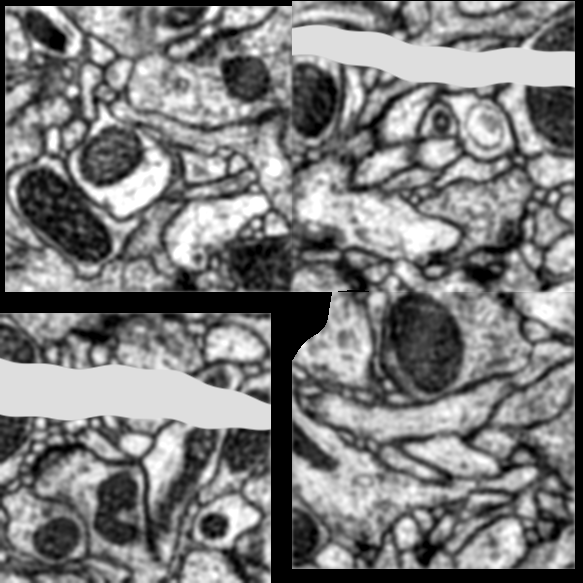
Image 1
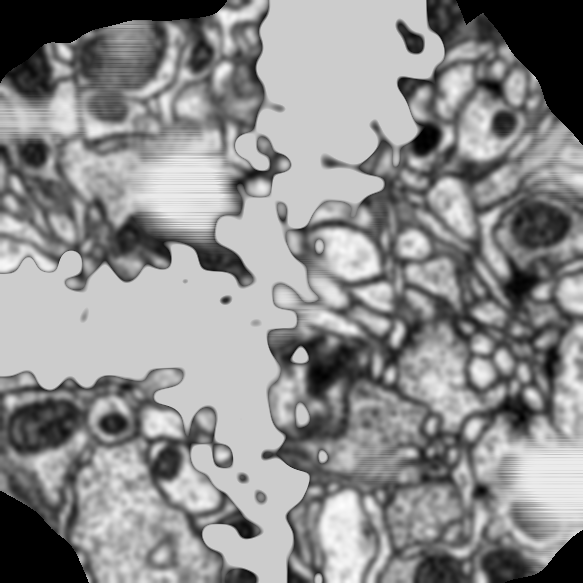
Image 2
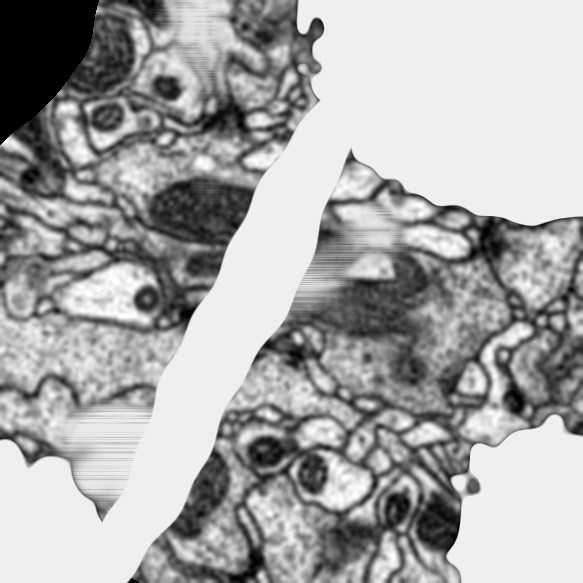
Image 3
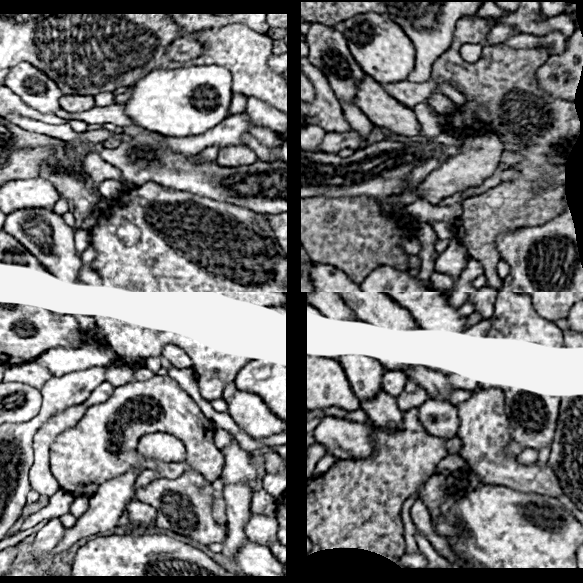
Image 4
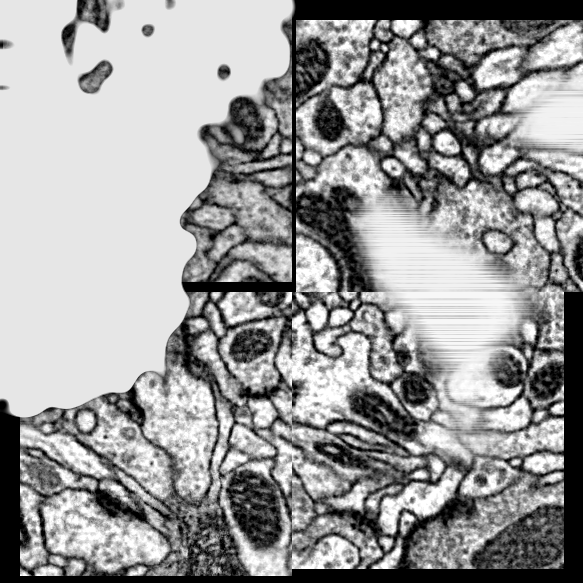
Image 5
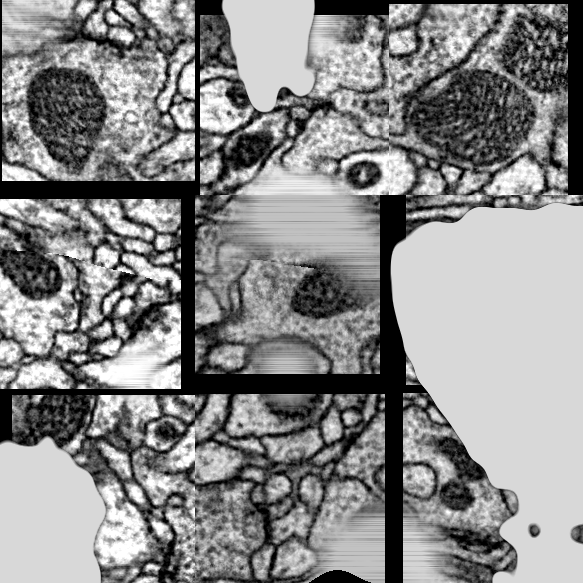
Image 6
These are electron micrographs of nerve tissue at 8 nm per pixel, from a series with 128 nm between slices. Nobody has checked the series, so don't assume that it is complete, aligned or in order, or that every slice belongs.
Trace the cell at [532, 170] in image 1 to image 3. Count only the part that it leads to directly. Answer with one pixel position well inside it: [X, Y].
[360, 178]

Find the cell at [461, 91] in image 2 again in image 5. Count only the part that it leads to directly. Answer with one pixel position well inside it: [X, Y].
[77, 525]

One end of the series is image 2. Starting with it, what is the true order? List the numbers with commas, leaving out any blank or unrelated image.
2, 3, 5, 4, 6, 1

